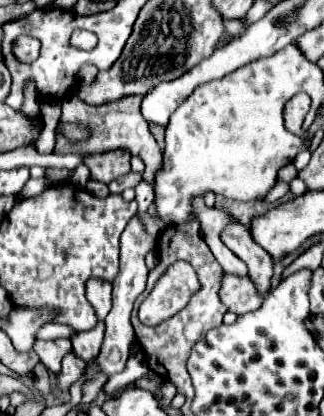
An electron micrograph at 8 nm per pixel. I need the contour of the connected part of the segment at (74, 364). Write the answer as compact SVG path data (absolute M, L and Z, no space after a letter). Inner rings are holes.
M69 353L65 359L63 359L63 365L61 365L61 371L55 373L55 383L61 391L69 391L69 387L73 383L77 383L87 371L87 363L81 361L75 353Z

